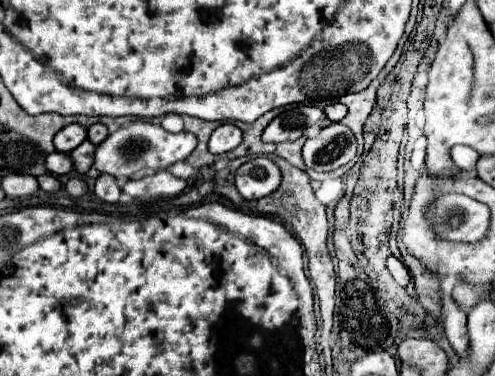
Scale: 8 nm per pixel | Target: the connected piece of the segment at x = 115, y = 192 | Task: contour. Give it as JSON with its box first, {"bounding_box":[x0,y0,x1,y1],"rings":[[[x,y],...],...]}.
{"bounding_box":[95,175,121,203],"rings":[[[99,175],[99,179],[95,181],[95,195],[99,199],[103,199],[105,203],[117,203],[121,189],[115,183],[115,177],[111,175]]]}

